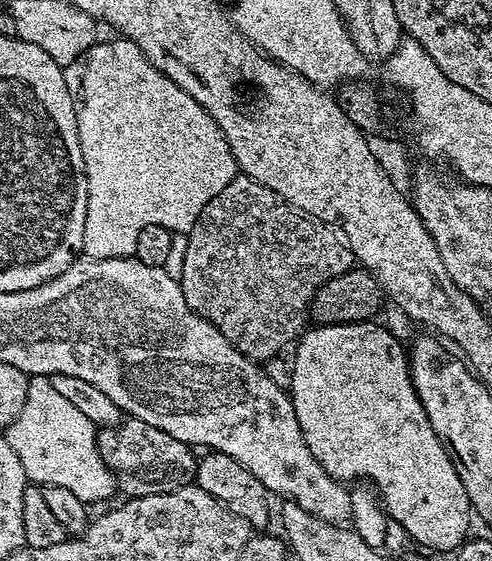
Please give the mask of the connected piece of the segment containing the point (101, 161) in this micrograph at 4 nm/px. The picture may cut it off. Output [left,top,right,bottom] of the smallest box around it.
[64,38,239,260]

